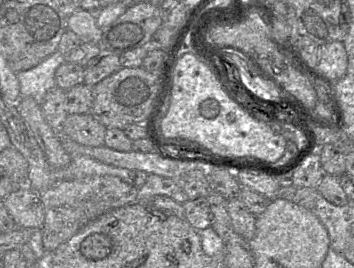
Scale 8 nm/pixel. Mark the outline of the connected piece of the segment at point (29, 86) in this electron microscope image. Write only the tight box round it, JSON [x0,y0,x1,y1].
[16,51,66,104]

